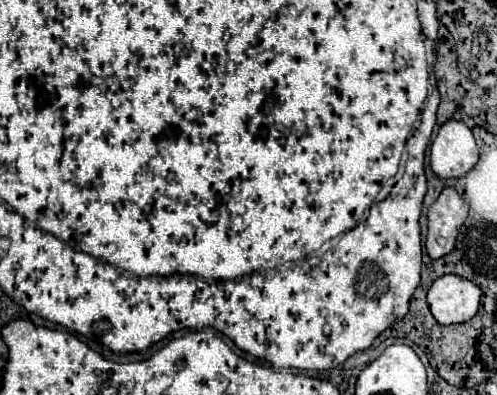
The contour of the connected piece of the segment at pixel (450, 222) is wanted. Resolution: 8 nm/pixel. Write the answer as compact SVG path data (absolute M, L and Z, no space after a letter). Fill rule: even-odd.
M447 186L429 208L429 232L425 248L433 260L443 258L455 246L457 232L467 218L467 204L455 188Z

